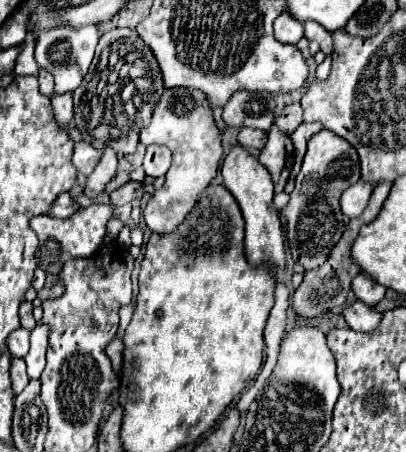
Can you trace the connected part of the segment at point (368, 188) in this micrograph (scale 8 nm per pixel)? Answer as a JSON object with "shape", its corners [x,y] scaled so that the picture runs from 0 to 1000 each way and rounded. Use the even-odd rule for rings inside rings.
{"shape":[[[897,400],[872,405],[837,436],[842,471],[857,480],[887,480],[906,454],[911,431],[916,431],[916,405],[897,405]]]}

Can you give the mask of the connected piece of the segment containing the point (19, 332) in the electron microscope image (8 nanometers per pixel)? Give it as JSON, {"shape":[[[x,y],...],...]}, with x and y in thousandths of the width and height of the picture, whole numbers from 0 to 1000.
{"shape":[[[44,723],[39,732],[30,732],[30,737],[20,741],[15,763],[20,763],[30,790],[64,790],[64,781],[69,781],[69,772],[74,772],[69,750],[74,750],[74,737],[59,732],[54,723]]]}

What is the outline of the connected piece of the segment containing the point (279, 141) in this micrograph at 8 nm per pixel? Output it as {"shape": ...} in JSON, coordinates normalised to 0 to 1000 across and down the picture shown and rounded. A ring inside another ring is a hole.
{"shape":[[[670,281],[665,299],[660,299],[660,316],[645,330],[635,356],[665,378],[665,387],[675,396],[680,427],[700,423],[704,396],[719,374],[719,343],[724,343],[719,308],[704,294],[695,294],[690,285]]]}

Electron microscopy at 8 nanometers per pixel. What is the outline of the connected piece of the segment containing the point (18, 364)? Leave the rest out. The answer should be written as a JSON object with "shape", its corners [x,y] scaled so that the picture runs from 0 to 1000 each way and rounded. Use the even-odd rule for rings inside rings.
{"shape":[[[30,794],[25,812],[25,843],[30,843],[30,865],[44,874],[64,852],[69,852],[69,830],[64,830],[64,803],[59,794]]]}

